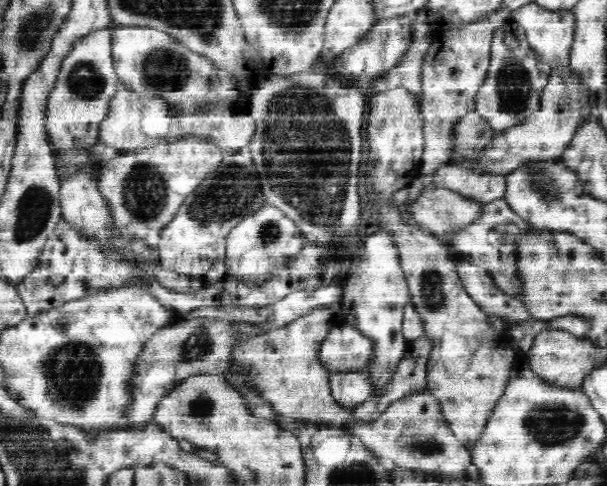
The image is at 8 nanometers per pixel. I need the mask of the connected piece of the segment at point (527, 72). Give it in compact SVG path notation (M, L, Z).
M514 20L495 30L491 45L491 64L487 78L476 96L476 114L483 117L495 132L528 122L540 109L542 92L553 68L540 62L528 43L524 28Z

